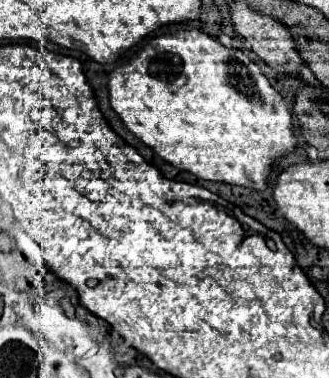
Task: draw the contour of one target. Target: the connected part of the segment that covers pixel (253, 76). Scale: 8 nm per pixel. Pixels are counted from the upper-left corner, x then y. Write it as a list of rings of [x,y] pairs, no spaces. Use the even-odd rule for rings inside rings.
[[[182,29],[152,37],[144,43],[144,53],[134,53],[132,59],[126,61],[126,67],[116,67],[108,73],[108,95],[112,109],[142,143],[152,147],[164,161],[200,179],[262,191],[266,189],[274,159],[296,147],[292,111],[256,63],[242,49],[226,47],[198,29]]]

